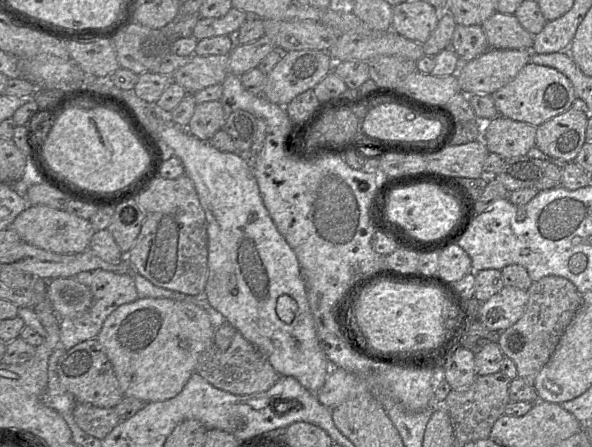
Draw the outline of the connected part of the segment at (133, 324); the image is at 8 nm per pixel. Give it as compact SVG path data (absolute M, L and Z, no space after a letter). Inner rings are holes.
M138 298L106 318L97 340L113 366L124 397L150 403L171 399L182 391L196 372L200 355L212 345L214 332L209 314L192 302Z

